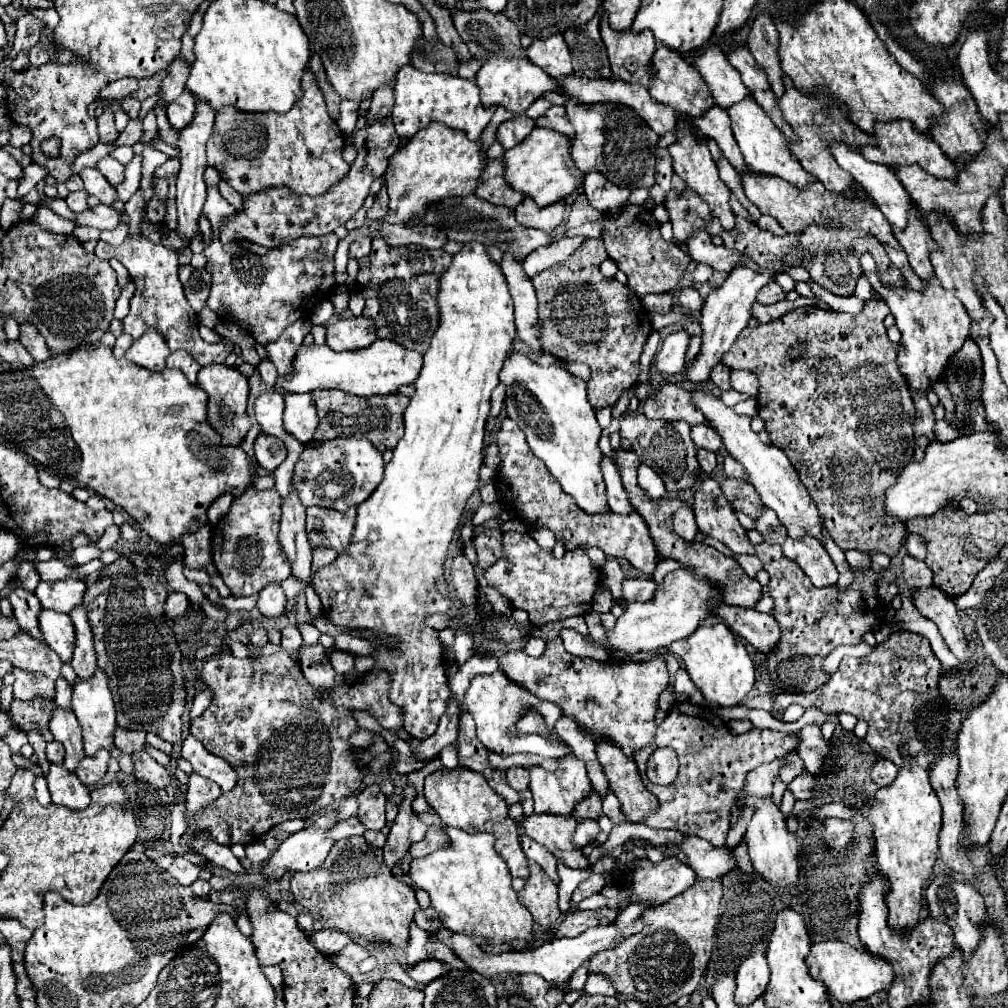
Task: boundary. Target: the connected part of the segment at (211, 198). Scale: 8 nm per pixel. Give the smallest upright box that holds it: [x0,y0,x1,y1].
[204,187,234,233]

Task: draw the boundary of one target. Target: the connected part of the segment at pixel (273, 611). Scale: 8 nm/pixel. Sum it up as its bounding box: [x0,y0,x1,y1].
[258,583,288,619]

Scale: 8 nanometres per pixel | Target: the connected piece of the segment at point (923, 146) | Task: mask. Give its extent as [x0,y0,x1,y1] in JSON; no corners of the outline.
[862,121,958,181]

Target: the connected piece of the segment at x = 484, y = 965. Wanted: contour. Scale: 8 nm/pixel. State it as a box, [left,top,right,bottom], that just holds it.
[452,921,644,983]

